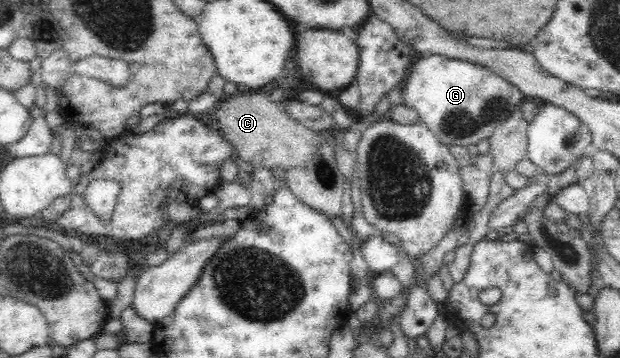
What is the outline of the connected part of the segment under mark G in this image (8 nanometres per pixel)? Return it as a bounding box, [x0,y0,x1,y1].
[400,54,526,147]

